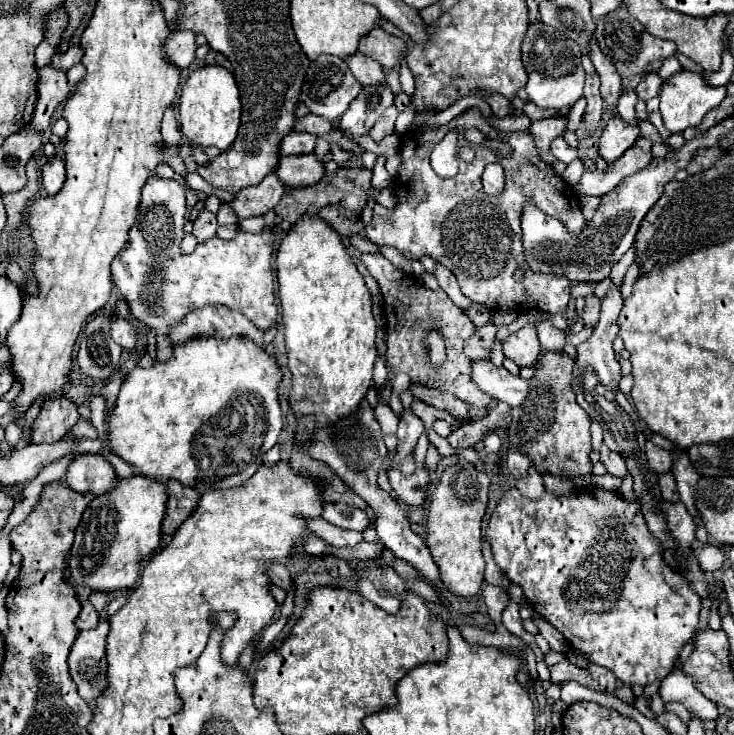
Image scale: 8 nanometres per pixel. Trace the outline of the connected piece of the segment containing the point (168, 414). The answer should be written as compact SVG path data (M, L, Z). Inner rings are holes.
M191 338L191 342L179 344L175 346L175 356L171 358L171 362L155 362L151 368L135 368L127 374L117 404L111 410L111 420L109 420L109 444L111 450L115 454L119 454L123 460L139 466L141 474L147 478L157 478L157 480L167 480L167 478L175 478L187 486L197 488L201 494L205 494L207 490L219 490L219 488L233 488L233 486L241 486L247 478L251 478L255 474L255 470L261 466L261 458L263 454L273 448L277 444L277 438L281 434L283 428L283 416L281 416L281 406L279 406L279 384L283 380L283 372L281 366L277 364L277 360L263 348L263 346L255 346L253 342L247 342L245 338L229 338L229 340L219 340L219 338Z

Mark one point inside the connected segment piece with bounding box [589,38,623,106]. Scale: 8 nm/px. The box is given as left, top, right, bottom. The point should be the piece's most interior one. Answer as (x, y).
(611, 85)

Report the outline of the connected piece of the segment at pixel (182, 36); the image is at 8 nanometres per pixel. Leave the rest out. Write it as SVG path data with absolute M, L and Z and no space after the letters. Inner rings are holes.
M173 32L167 42L163 42L165 60L171 60L177 68L187 68L195 58L195 34L193 32Z

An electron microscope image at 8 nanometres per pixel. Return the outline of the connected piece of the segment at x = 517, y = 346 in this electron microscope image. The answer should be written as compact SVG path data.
M525 326L525 328L509 334L507 340L503 342L503 352L517 366L521 366L521 368L531 366L541 354L541 344L539 344L535 326Z

